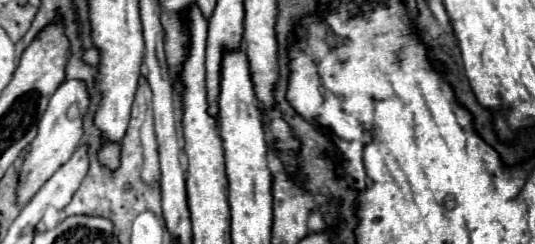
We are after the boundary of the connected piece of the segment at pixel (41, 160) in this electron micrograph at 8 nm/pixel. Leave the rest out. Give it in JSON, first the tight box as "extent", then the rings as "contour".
{"extent":[18,80,90,206],"contour":[[[64,80],[58,90],[52,94],[50,104],[38,124],[38,136],[30,144],[30,152],[24,158],[22,166],[22,176],[20,176],[20,186],[18,186],[18,204],[24,206],[28,200],[40,190],[40,186],[62,166],[74,150],[78,148],[82,136],[84,136],[84,116],[90,106],[90,94],[88,86],[84,80]]]}

